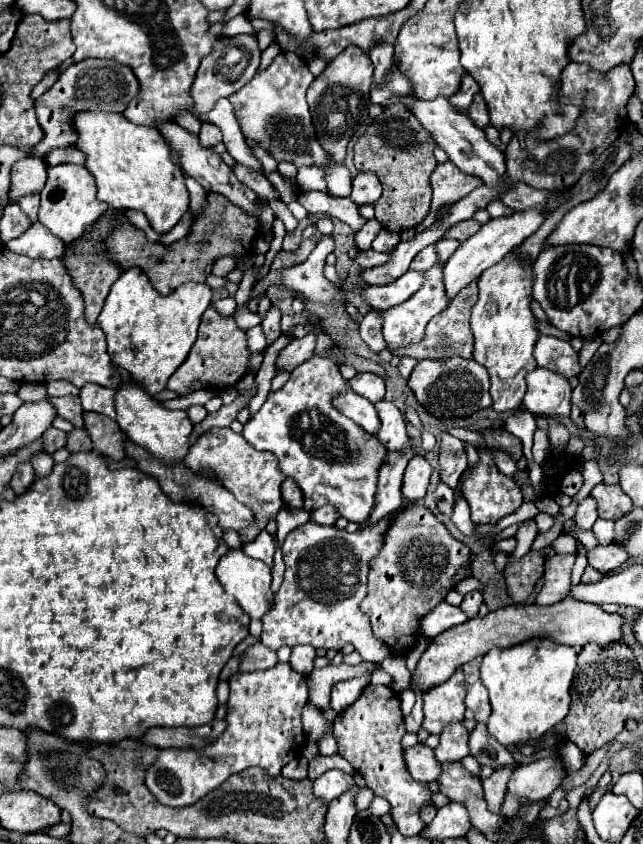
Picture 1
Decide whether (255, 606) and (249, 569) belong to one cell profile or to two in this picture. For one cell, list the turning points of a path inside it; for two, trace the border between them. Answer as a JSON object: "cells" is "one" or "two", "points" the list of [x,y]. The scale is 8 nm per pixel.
{"cells":"one","points":[[253,604]]}

